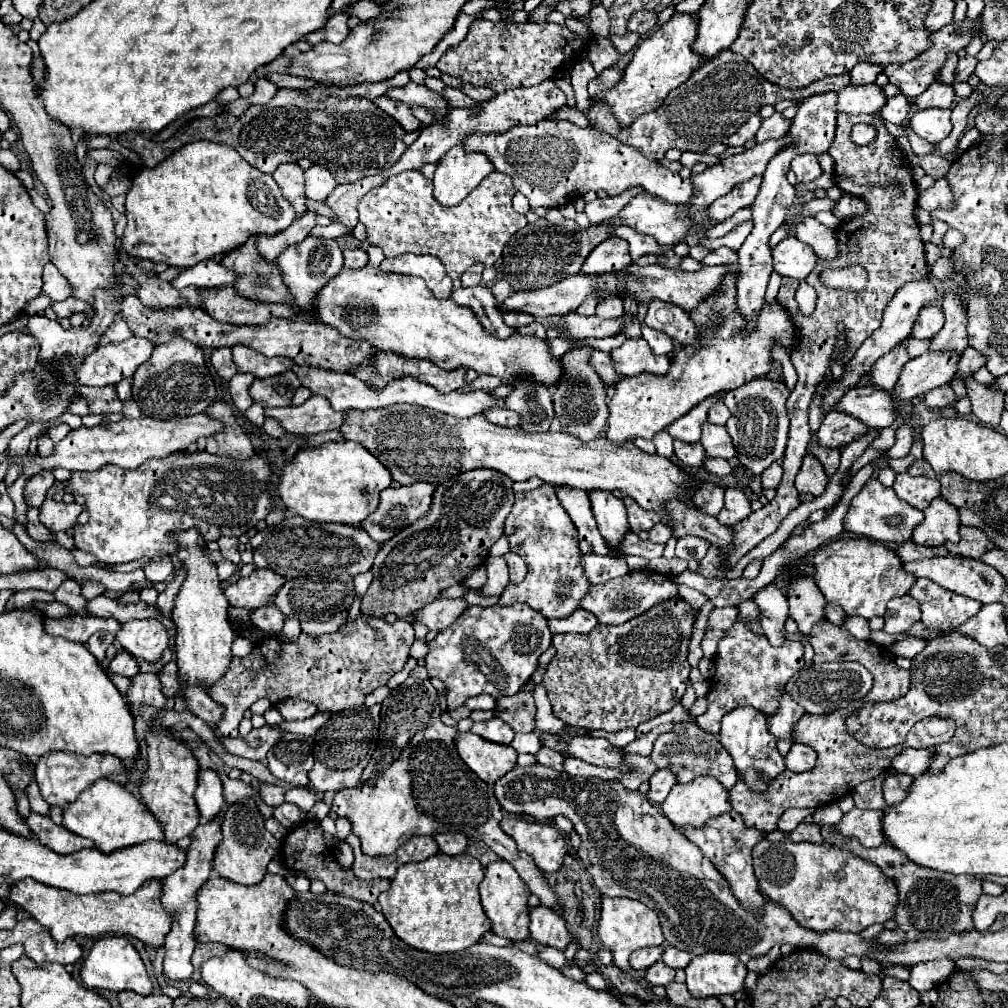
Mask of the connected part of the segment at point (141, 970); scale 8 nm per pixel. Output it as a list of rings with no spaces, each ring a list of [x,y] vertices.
[[[103,937],[99,939],[89,957],[83,961],[83,967],[81,967],[81,979],[87,987],[91,989],[107,989],[107,991],[135,991],[139,995],[151,995],[153,993],[153,983],[147,975],[147,969],[137,953],[137,949],[125,939],[125,937]]]

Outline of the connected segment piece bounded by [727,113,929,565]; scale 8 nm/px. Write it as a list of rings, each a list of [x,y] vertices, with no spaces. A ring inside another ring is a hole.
[[[839,113],[837,115],[837,131],[835,131],[835,141],[829,149],[829,155],[835,161],[835,171],[833,171],[833,181],[835,185],[853,197],[859,197],[865,201],[865,213],[863,215],[853,215],[847,221],[839,223],[835,229],[835,239],[837,239],[837,258],[833,260],[817,259],[815,271],[807,275],[807,283],[817,291],[817,309],[811,317],[803,317],[797,311],[797,301],[795,301],[795,291],[799,287],[797,279],[787,279],[783,277],[777,303],[789,313],[793,325],[797,327],[797,339],[795,345],[789,349],[793,367],[799,375],[795,389],[791,391],[787,399],[787,413],[791,421],[789,429],[789,441],[783,457],[783,479],[777,487],[777,495],[771,503],[767,503],[763,509],[751,513],[747,519],[739,521],[733,525],[735,529],[735,551],[729,557],[729,563],[737,563],[745,553],[749,553],[757,543],[761,543],[765,537],[777,531],[781,521],[789,515],[799,505],[797,489],[795,489],[795,475],[801,467],[803,457],[807,455],[807,447],[811,441],[811,431],[807,425],[807,407],[809,401],[817,389],[817,385],[823,381],[825,373],[831,369],[831,363],[849,363],[851,355],[861,347],[861,343],[881,325],[881,315],[885,305],[893,299],[895,291],[903,287],[909,281],[917,281],[927,277],[929,267],[925,263],[925,253],[923,253],[923,241],[919,237],[919,223],[915,219],[915,209],[917,209],[917,183],[911,175],[911,165],[905,157],[905,153],[897,147],[895,137],[889,135],[885,121],[879,113],[875,115],[847,115]],[[855,123],[869,123],[877,127],[877,139],[871,141],[869,145],[855,145],[851,139],[851,127]],[[859,264],[865,267],[869,273],[869,283],[865,291],[853,293],[853,291],[831,291],[819,281],[821,269],[841,268],[847,265]],[[843,325],[845,333],[845,347],[841,353],[837,353],[837,327]]]

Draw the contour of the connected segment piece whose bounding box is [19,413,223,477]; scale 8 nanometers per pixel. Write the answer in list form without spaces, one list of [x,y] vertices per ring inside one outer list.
[[[207,413],[183,417],[183,419],[171,419],[171,421],[159,421],[151,417],[139,417],[139,419],[123,419],[119,423],[105,423],[97,427],[79,427],[73,429],[65,439],[61,439],[55,445],[55,451],[51,457],[41,455],[25,455],[21,457],[23,473],[27,477],[43,471],[43,469],[55,469],[63,467],[69,471],[97,471],[99,467],[113,463],[123,469],[135,469],[143,461],[151,457],[167,457],[171,453],[187,449],[191,443],[197,443],[199,437],[211,437],[213,433],[223,431],[223,425],[217,419],[211,419]]]

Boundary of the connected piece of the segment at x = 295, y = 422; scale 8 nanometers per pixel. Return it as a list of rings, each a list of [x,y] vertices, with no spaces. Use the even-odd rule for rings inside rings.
[[[321,395],[309,397],[299,407],[279,407],[279,409],[265,409],[267,417],[275,417],[287,433],[295,435],[317,435],[331,429],[339,429],[343,419],[347,419],[349,411],[335,411],[327,399]]]

